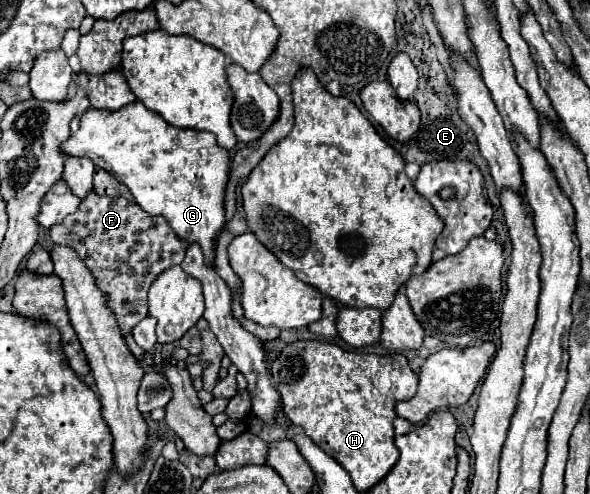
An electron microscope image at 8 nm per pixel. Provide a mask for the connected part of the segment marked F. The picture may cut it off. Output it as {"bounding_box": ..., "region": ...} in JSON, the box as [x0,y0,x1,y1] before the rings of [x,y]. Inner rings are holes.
{"bounding_box":[50,191,184,337],"region":[[[94,191],[80,203],[74,215],[68,215],[64,223],[52,227],[50,237],[56,245],[72,247],[92,271],[96,285],[106,295],[106,305],[118,321],[122,337],[148,315],[146,293],[152,281],[184,259],[184,243],[176,239],[166,219],[152,219],[144,209],[124,197],[106,197]]]}

